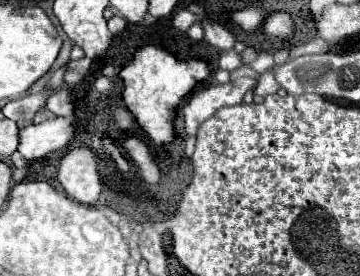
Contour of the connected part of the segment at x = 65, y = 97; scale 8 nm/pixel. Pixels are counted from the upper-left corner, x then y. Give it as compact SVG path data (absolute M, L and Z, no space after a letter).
M60 90L60 92L56 92L54 96L48 98L46 108L48 108L52 114L56 114L56 116L70 116L70 112L74 110L70 92L68 92L68 90Z

